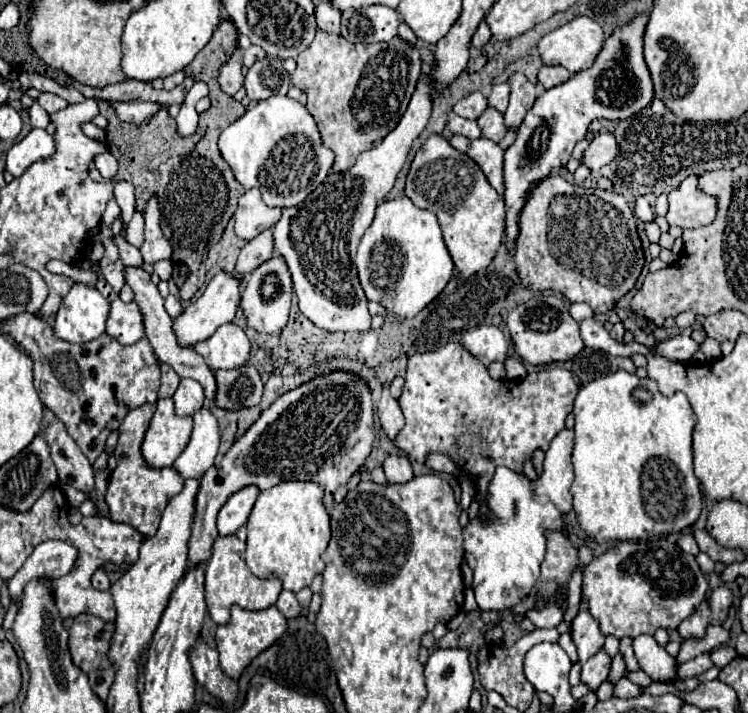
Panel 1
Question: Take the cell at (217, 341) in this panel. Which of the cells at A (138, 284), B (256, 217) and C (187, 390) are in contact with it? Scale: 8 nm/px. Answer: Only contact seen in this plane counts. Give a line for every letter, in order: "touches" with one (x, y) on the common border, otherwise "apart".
A: touches (202, 358)
B: apart
C: apart

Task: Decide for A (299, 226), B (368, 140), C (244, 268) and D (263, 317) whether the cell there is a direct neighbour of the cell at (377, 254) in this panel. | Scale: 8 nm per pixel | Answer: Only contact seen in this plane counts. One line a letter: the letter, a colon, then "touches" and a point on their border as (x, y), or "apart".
A: touches (356, 251)
B: apart
C: apart
D: apart

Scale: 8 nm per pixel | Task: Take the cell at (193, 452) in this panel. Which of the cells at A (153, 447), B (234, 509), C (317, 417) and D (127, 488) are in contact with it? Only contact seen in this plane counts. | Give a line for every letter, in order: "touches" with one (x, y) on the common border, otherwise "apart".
A: touches (188, 441)
B: apart
C: touches (209, 468)
D: touches (178, 472)

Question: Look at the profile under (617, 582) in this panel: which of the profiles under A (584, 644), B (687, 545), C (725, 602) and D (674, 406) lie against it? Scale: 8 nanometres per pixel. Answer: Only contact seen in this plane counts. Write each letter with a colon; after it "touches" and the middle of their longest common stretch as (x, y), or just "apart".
A: touches (594, 616)
B: touches (684, 550)
C: touches (692, 611)
D: touches (632, 539)

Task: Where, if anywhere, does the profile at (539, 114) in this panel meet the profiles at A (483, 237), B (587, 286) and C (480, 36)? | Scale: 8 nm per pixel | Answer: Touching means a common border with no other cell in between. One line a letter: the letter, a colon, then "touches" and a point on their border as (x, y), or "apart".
A: touches (505, 215)
B: touches (522, 207)
C: apart

